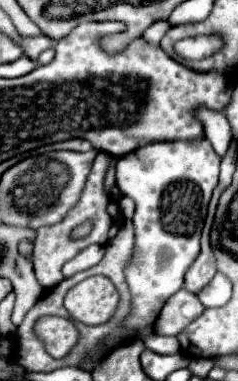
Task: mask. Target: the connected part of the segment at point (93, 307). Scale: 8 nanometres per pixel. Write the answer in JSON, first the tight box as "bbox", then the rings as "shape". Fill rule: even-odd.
{"bbox":[63,275,119,326],"shape":[[[97,275],[69,289],[63,304],[73,320],[95,326],[105,323],[113,315],[117,301],[119,295],[113,283],[107,277]]]}

